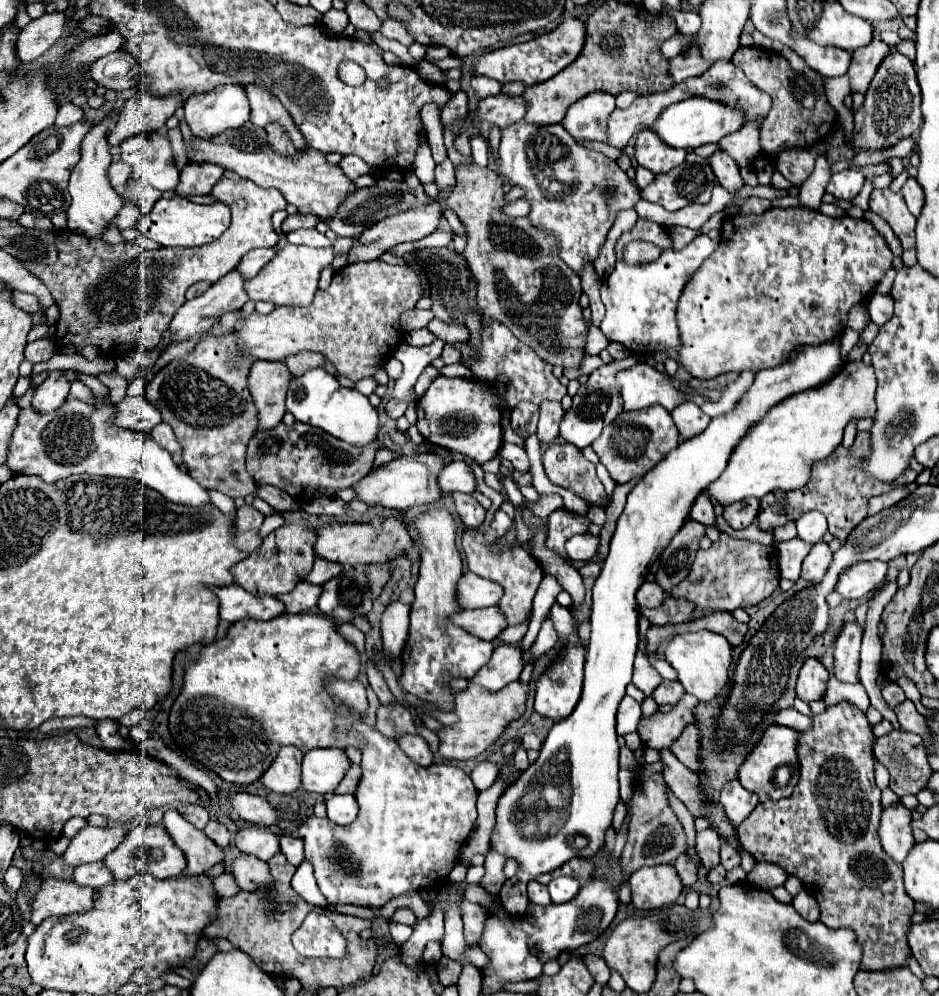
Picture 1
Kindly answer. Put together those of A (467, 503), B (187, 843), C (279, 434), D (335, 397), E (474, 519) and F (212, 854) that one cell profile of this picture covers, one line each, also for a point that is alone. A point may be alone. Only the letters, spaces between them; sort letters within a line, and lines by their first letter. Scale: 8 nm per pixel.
A E
B F
C
D

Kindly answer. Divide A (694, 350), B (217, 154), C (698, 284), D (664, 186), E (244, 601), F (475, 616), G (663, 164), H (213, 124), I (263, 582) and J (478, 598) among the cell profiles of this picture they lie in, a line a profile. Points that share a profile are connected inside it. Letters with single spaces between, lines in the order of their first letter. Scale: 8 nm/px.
A C
B
D
E
F
G
H
I
J

